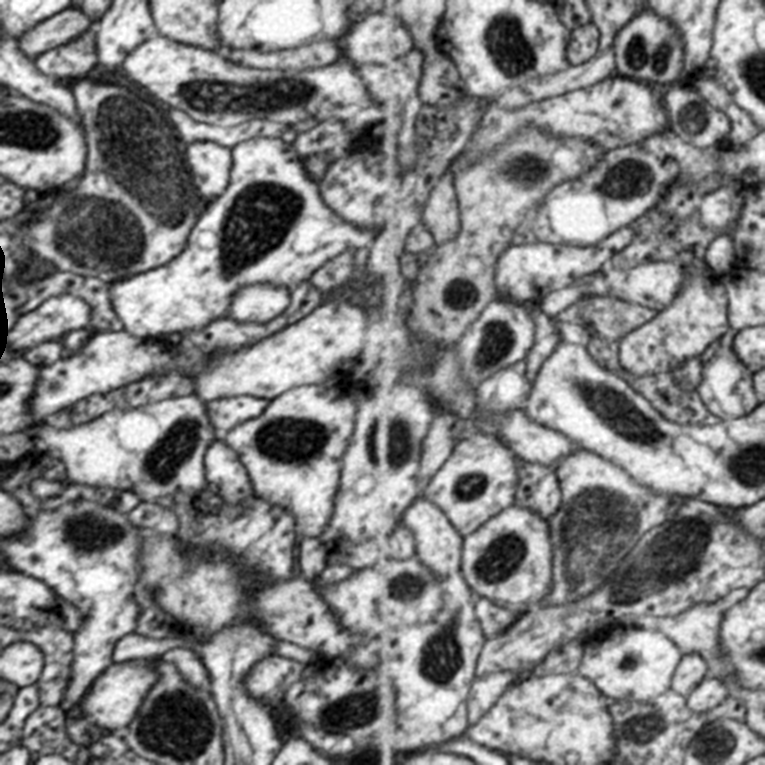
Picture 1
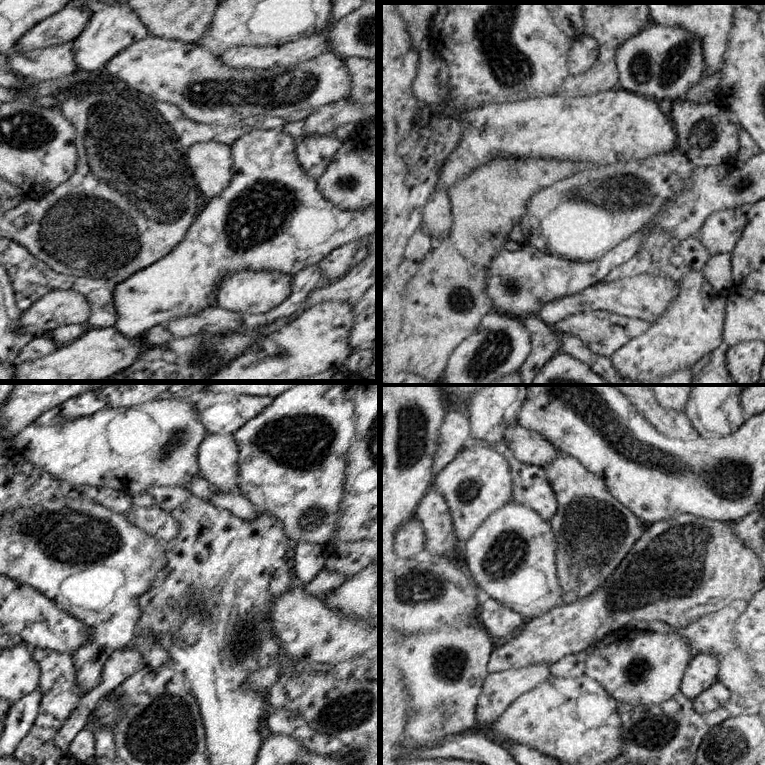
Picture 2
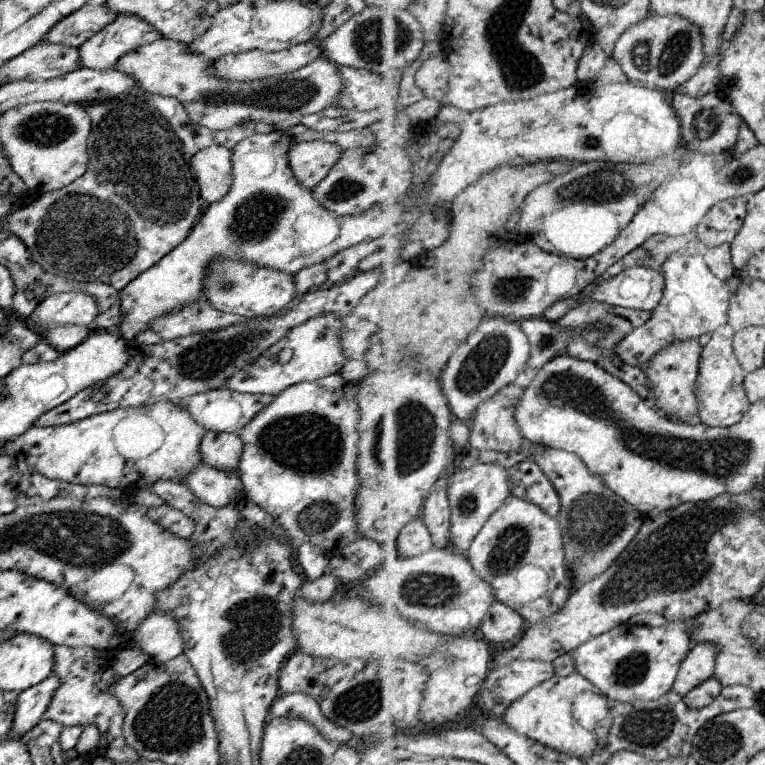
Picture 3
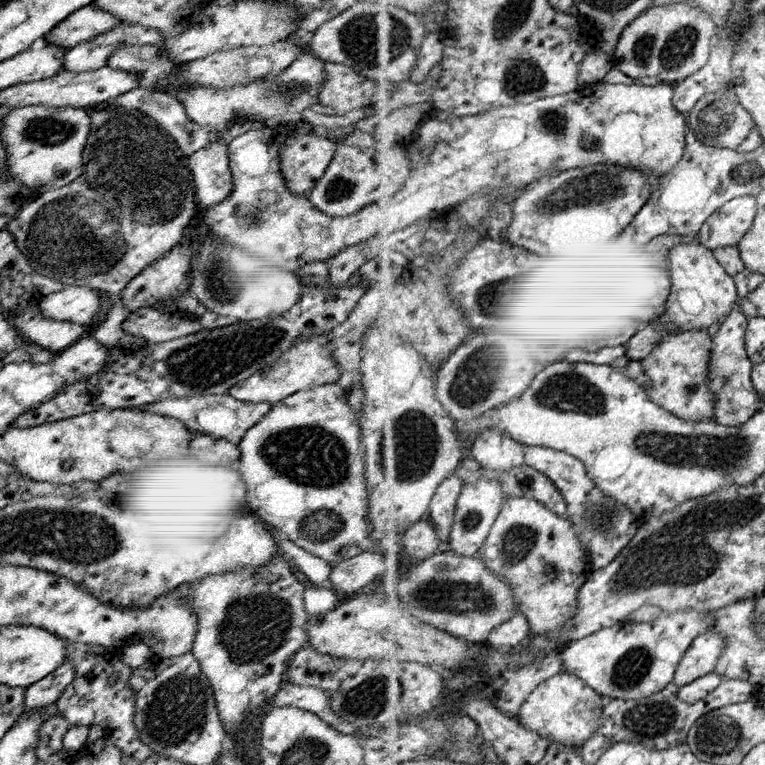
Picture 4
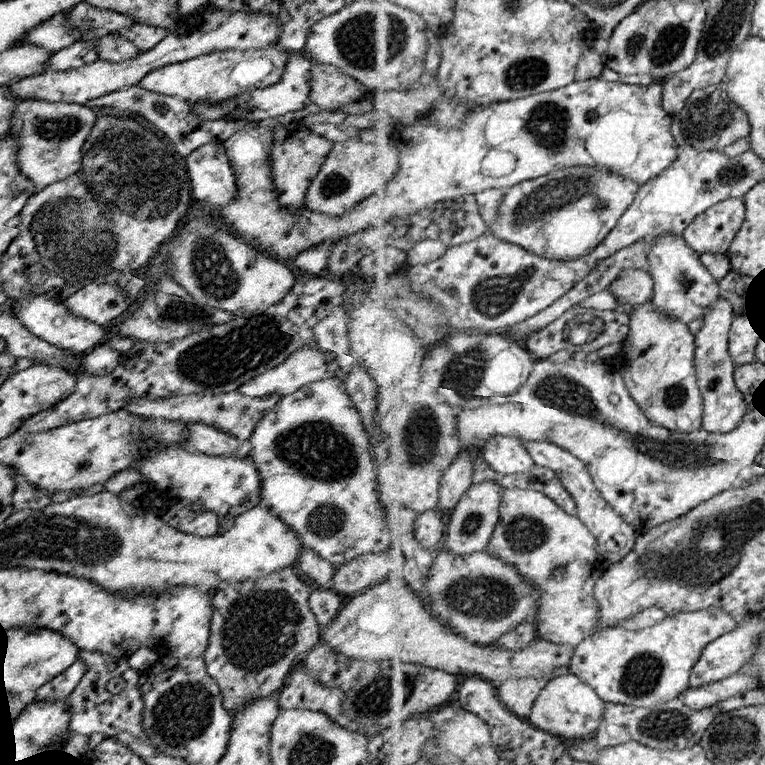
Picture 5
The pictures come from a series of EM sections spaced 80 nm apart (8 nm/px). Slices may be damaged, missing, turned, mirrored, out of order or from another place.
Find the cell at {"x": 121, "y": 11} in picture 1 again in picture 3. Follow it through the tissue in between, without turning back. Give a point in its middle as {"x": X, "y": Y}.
{"x": 126, "y": 33}

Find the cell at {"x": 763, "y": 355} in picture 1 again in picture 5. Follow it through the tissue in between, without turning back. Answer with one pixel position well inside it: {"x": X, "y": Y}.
{"x": 747, "y": 331}

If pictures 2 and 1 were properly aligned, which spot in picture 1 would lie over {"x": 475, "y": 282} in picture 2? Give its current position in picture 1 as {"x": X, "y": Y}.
{"x": 478, "y": 276}

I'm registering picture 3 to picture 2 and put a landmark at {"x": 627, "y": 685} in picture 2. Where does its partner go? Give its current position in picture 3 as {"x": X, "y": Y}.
{"x": 621, "y": 682}

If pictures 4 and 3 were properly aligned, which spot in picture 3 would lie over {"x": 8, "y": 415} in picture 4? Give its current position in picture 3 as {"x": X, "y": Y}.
{"x": 19, "y": 416}

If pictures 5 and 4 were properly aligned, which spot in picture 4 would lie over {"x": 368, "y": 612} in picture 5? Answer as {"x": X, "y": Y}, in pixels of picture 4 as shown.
{"x": 363, "y": 612}

